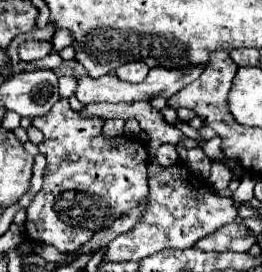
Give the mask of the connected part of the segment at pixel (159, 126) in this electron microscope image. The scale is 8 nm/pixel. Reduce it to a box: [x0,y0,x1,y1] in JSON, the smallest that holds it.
[81,101,183,158]

